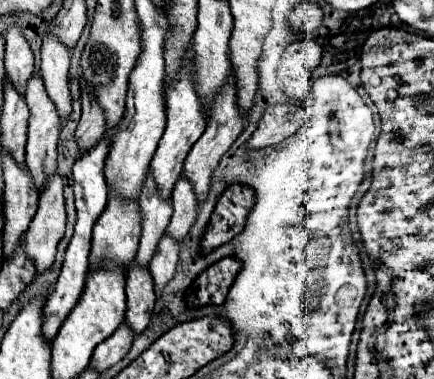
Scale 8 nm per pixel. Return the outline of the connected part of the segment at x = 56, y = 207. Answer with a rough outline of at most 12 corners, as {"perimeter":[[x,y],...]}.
{"perimeter":[[62,178],[40,194],[24,234],[26,256],[38,274],[52,268],[64,234]]}

